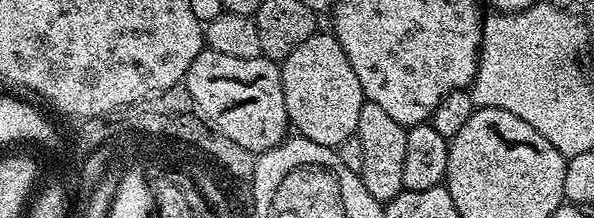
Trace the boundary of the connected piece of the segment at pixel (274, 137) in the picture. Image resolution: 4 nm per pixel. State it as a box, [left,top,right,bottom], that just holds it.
[185,48,289,155]

